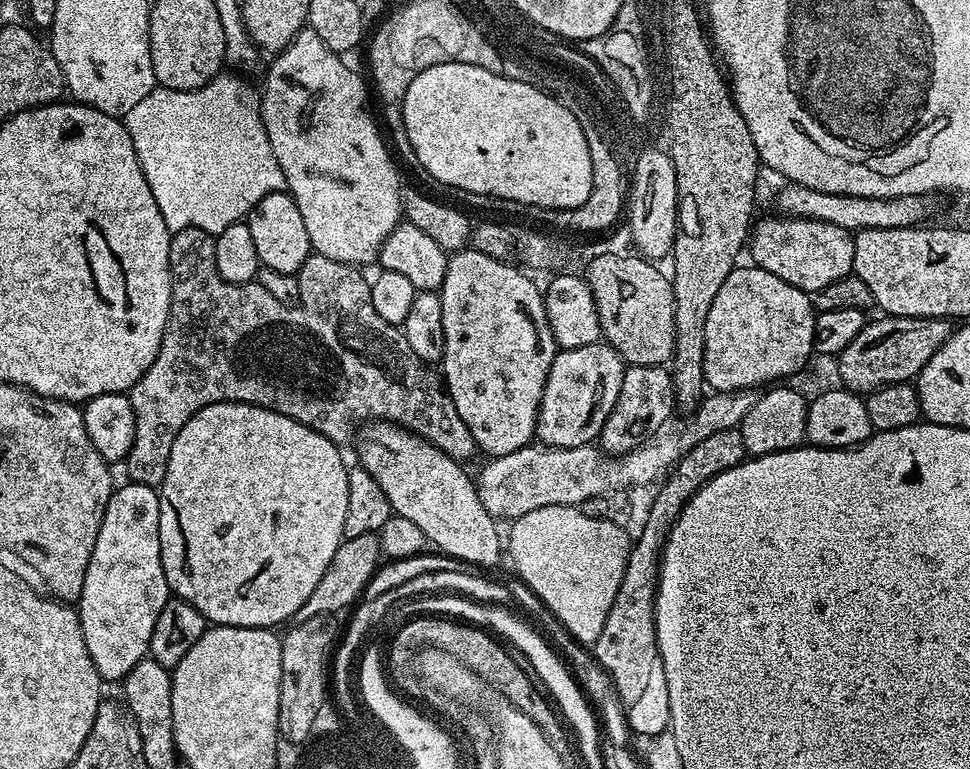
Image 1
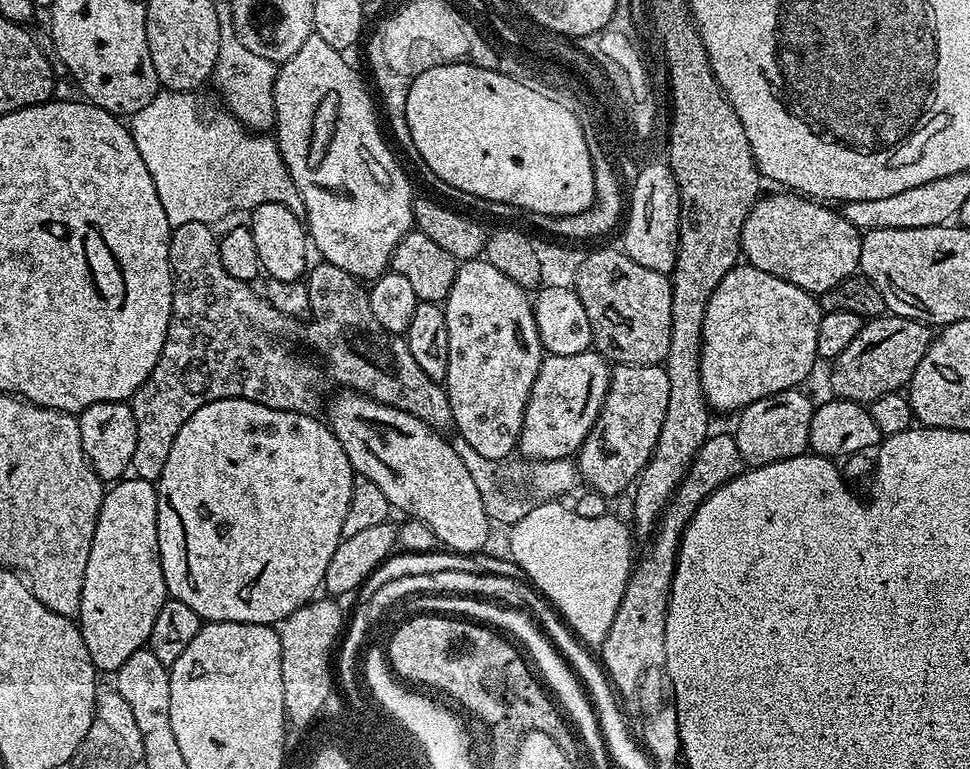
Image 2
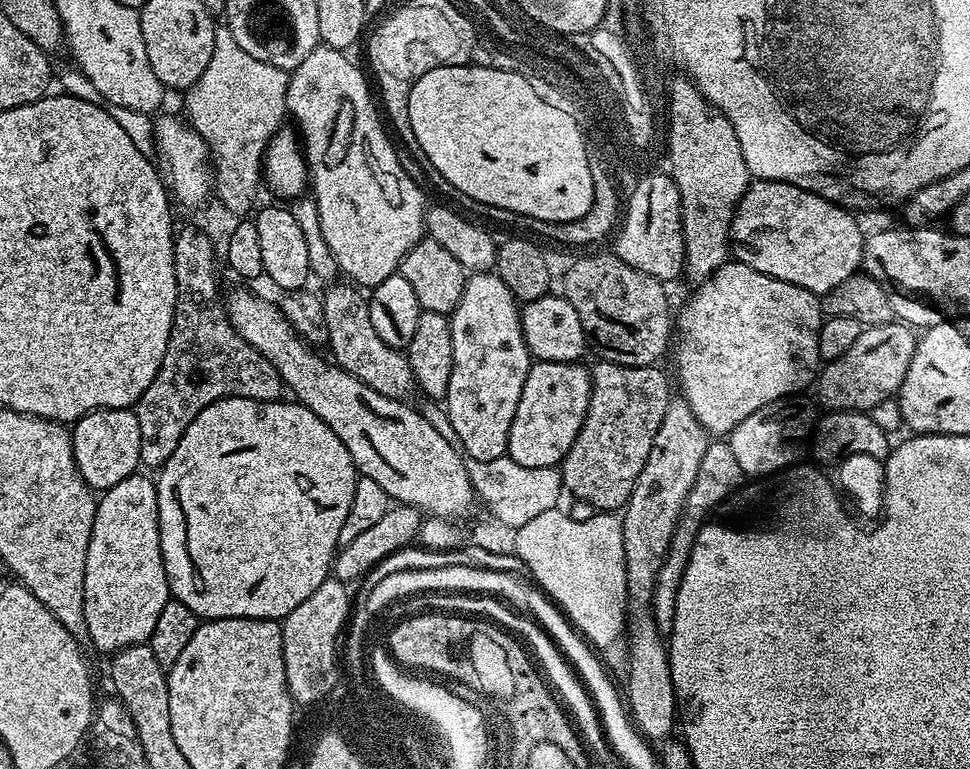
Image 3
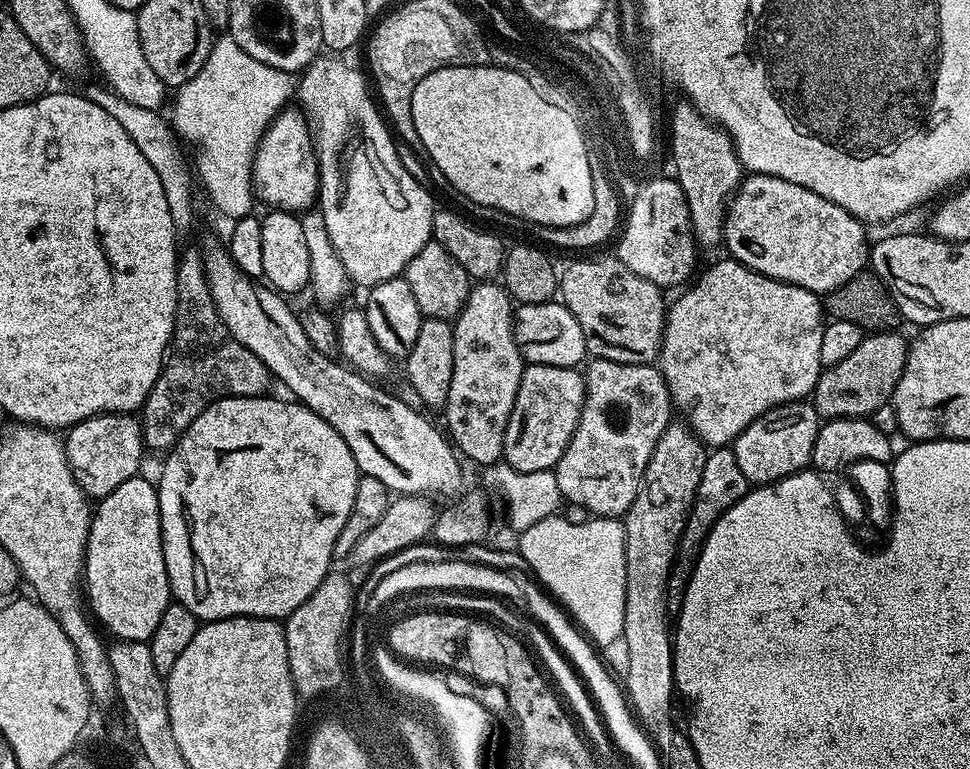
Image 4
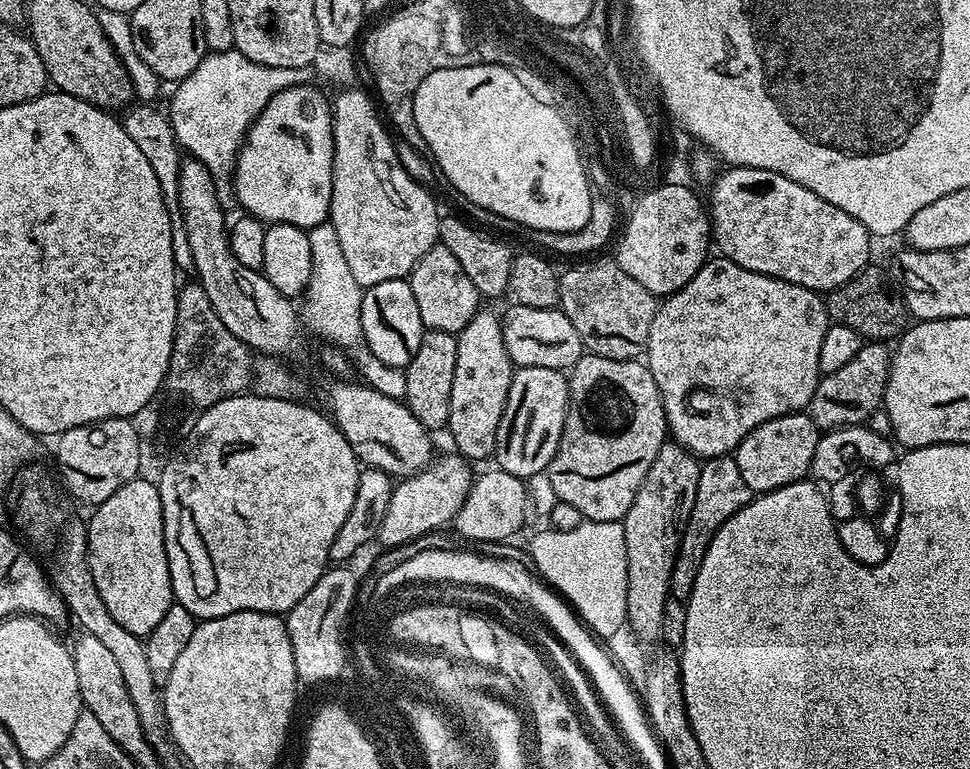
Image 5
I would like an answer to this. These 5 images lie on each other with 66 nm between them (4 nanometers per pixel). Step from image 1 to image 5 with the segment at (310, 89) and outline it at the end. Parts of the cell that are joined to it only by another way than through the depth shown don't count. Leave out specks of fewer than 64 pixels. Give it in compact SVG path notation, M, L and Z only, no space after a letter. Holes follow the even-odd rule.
M348 86L338 92L340 93L336 100L334 96L331 101L334 166L328 214L334 231L338 234L338 243L342 245L342 254L346 254L350 274L354 274L354 282L358 282L361 288L365 289L378 282L405 279L418 258L422 258L422 254L426 254L426 250L433 248L439 241L442 216L441 213L436 213L436 204L432 201L431 194L418 181L411 180L407 170L400 165L396 148L388 137L389 129L378 115L373 97L359 92L356 86Z

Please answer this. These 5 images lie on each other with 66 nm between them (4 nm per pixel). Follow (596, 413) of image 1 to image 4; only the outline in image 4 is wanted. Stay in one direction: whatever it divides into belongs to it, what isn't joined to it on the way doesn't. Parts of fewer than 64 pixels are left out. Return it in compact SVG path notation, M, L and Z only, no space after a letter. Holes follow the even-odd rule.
M528 364L522 374L522 382L518 382L518 394L514 398L514 410L510 410L510 422L506 422L503 463L522 472L555 469L574 434L583 401L584 378L576 368Z

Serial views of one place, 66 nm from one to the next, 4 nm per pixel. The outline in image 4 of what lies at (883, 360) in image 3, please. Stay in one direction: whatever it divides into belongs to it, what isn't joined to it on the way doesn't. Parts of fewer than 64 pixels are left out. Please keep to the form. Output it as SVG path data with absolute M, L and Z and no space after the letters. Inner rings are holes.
M893 330L865 335L858 350L852 351L843 362L838 362L838 366L821 371L816 390L810 397L821 418L825 421L868 418L874 410L878 410L878 406L891 401L908 357L909 341L903 340L900 334Z

